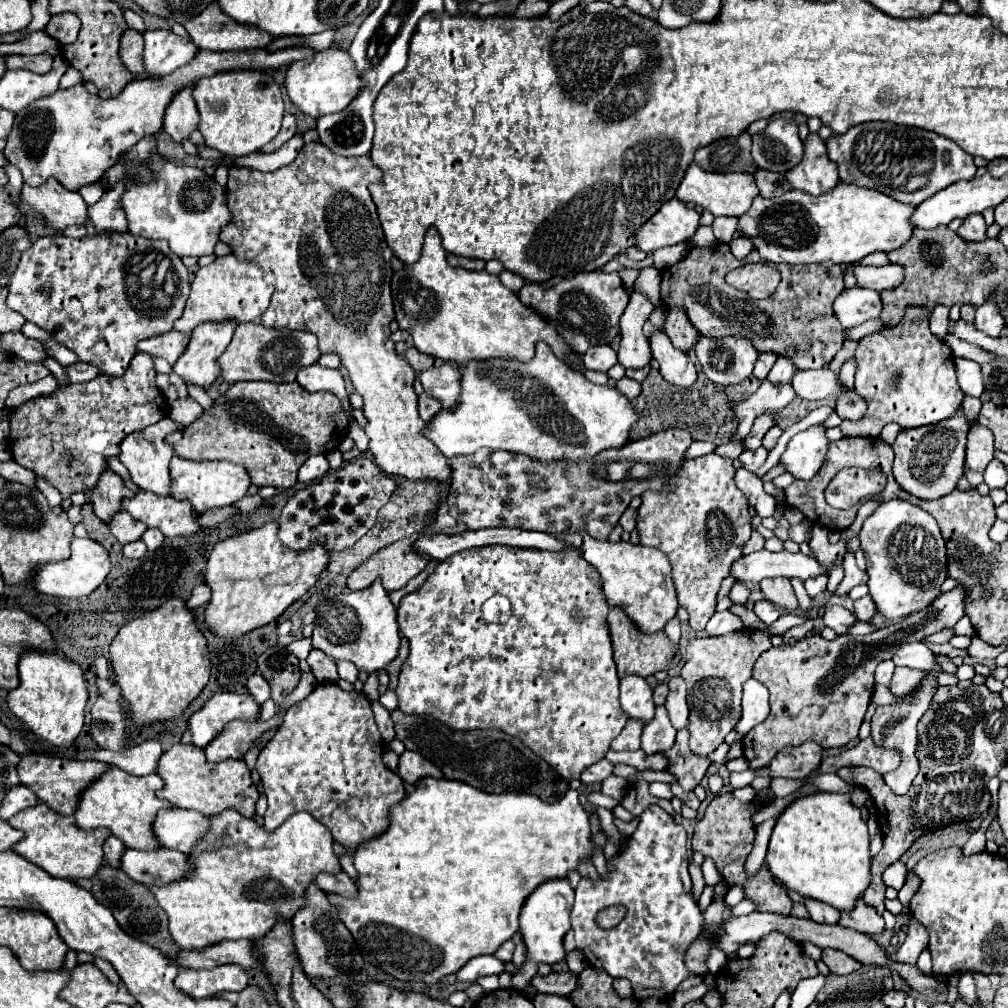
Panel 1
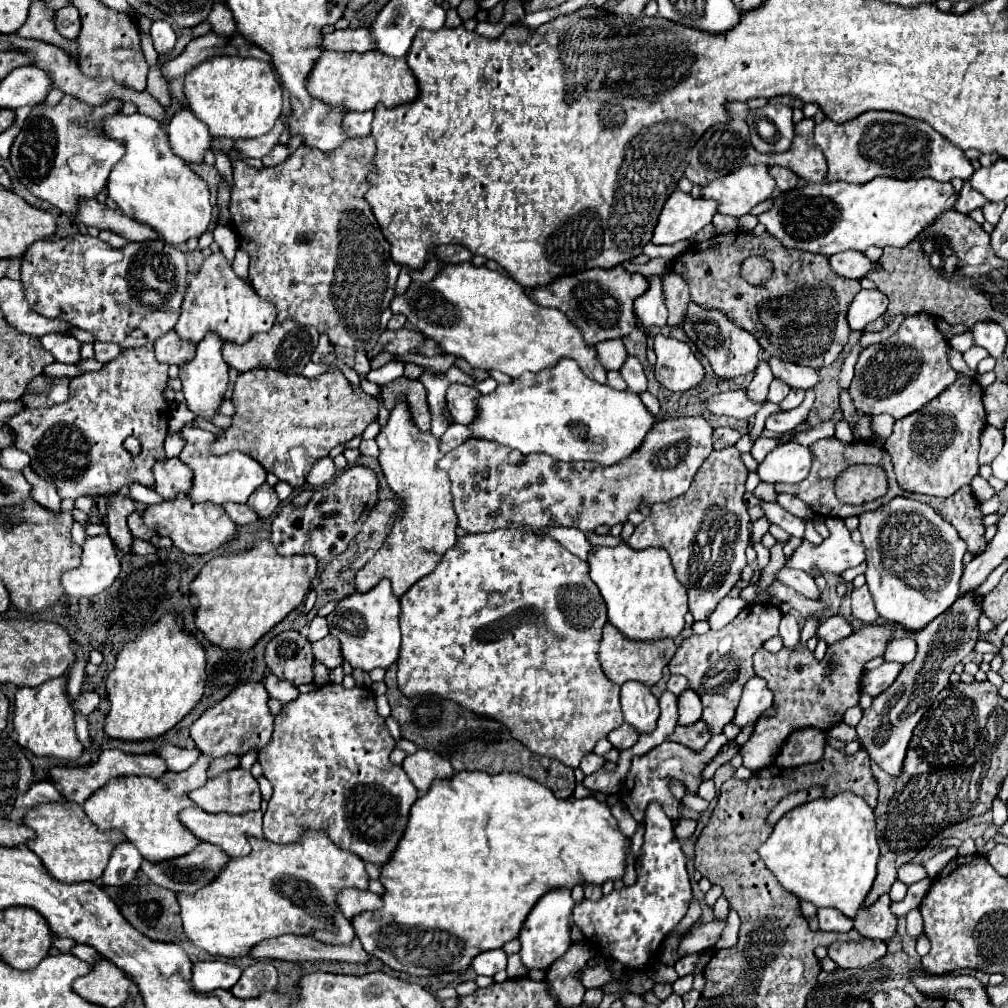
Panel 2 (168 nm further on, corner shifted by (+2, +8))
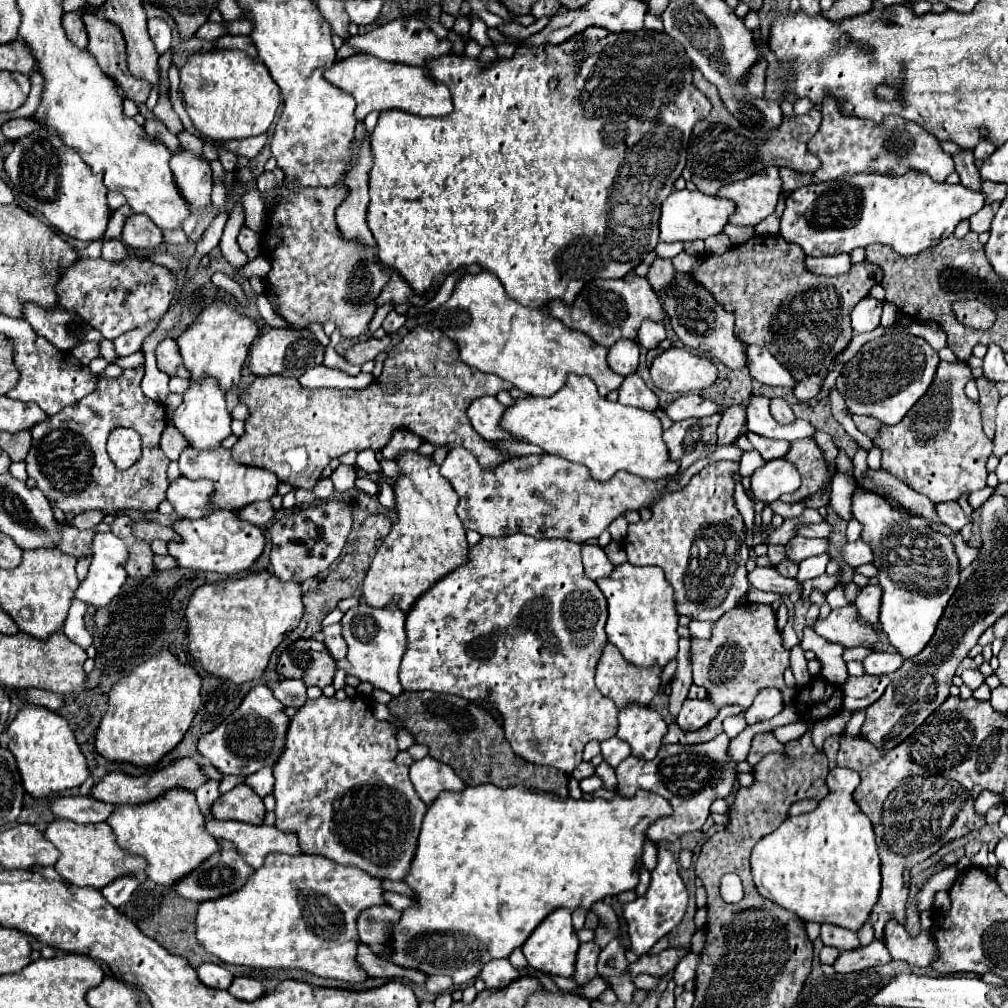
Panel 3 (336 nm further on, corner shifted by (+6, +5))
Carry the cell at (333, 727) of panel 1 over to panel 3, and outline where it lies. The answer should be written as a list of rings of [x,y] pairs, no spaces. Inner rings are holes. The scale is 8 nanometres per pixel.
[[[355,695],[355,697],[347,697],[343,701],[335,699],[335,697],[319,697],[315,701],[307,701],[303,707],[297,709],[297,713],[291,717],[289,721],[289,729],[287,729],[287,735],[285,735],[285,747],[283,747],[283,753],[281,757],[277,759],[277,763],[273,765],[273,777],[275,777],[275,827],[279,831],[285,831],[285,833],[295,833],[297,839],[299,839],[299,847],[303,853],[315,853],[315,855],[323,855],[339,865],[355,865],[359,869],[363,869],[365,873],[369,873],[371,877],[377,877],[377,879],[393,879],[393,881],[401,881],[407,871],[409,871],[409,863],[411,863],[411,857],[415,853],[415,847],[417,847],[417,835],[421,831],[421,819],[425,815],[425,803],[419,799],[419,795],[413,791],[413,785],[409,781],[409,767],[403,767],[403,765],[395,765],[393,759],[397,755],[397,741],[395,741],[395,735],[393,735],[393,729],[383,723],[383,721],[377,721],[371,713],[371,703],[363,697],[363,695]]]

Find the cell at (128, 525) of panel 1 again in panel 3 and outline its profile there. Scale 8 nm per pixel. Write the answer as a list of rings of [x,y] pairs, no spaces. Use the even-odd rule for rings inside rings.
[[[137,521],[133,523],[133,533],[135,537],[139,537],[141,541],[155,541],[155,539],[163,539],[163,541],[179,541],[179,535],[171,529],[171,527],[163,527],[155,521]]]

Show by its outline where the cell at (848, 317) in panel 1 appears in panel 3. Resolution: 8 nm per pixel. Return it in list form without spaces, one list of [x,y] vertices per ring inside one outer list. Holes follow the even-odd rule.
[[[871,295],[867,299],[861,299],[855,309],[851,311],[851,325],[855,333],[867,333],[879,327],[879,317],[881,317],[881,307],[883,303]]]

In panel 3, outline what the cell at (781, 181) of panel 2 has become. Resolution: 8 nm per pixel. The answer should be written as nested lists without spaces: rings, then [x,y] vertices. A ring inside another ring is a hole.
[[[779,169],[779,177],[781,177],[781,183],[783,183],[783,191],[787,191],[787,193],[791,193],[791,191],[795,191],[799,187],[805,187],[805,185],[809,185],[813,181],[811,175],[797,173],[793,169]]]

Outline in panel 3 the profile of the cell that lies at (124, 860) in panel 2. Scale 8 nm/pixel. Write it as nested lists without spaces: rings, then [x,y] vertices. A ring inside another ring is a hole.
[[[123,875],[121,879],[115,879],[115,881],[109,883],[107,887],[103,887],[101,893],[105,895],[105,899],[107,899],[113,907],[119,909],[123,903],[129,901],[129,897],[131,897],[131,893],[137,889],[137,885],[139,885],[139,881],[137,881],[135,877]]]

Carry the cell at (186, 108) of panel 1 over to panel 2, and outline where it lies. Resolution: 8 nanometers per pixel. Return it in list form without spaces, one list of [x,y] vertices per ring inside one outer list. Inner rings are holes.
[[[189,108],[175,112],[167,126],[167,134],[175,156],[185,160],[189,166],[203,164],[205,152],[211,144],[211,134],[209,128],[201,120],[197,120]]]

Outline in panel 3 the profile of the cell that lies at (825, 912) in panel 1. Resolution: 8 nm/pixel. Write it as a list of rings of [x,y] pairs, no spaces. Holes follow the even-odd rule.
[[[831,923],[821,925],[821,939],[823,939],[825,945],[837,947],[841,951],[849,951],[849,949],[859,947],[857,935],[853,931],[847,931],[843,927],[831,927]]]

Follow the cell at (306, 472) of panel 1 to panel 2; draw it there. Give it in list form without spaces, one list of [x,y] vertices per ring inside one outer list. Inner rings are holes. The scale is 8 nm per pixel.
[[[331,458],[317,460],[315,468],[311,468],[311,472],[307,476],[307,484],[313,488],[321,488],[321,486],[329,484],[335,478],[335,474],[337,474],[337,470],[335,470],[335,464]]]

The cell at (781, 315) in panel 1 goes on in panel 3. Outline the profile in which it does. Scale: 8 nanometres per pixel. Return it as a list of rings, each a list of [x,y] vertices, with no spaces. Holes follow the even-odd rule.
[[[779,235],[771,237],[751,237],[747,243],[735,245],[723,255],[703,255],[701,265],[691,269],[689,275],[711,295],[715,301],[725,307],[725,311],[731,311],[735,315],[735,335],[745,345],[759,345],[767,347],[771,355],[787,369],[791,375],[801,381],[809,375],[821,373],[837,353],[841,353],[847,343],[853,337],[851,329],[851,309],[869,295],[869,289],[881,281],[879,267],[863,261],[859,265],[853,265],[851,273],[839,275],[839,277],[819,277],[807,271],[805,267],[805,255],[803,249],[795,243],[787,243]]]

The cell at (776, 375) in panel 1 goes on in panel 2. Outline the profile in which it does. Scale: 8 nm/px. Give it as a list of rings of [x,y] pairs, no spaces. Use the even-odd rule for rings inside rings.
[[[773,380],[773,382],[771,382],[771,388],[769,388],[769,396],[767,396],[767,400],[779,404],[787,394],[789,394],[789,386],[783,384],[781,380]]]

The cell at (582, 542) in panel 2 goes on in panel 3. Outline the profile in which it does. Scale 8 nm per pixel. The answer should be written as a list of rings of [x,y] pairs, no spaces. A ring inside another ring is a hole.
[[[581,543],[581,557],[585,565],[585,575],[593,581],[599,577],[607,577],[613,571],[613,563],[607,559],[605,551],[599,545]]]

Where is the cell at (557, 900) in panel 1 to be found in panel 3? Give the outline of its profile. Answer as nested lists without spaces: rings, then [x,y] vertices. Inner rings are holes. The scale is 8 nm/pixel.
[[[559,907],[539,923],[539,927],[529,935],[529,939],[523,943],[523,955],[527,963],[539,971],[571,977],[575,971],[575,953],[579,949],[579,939],[575,935],[575,929],[571,925],[571,911],[565,907]]]

